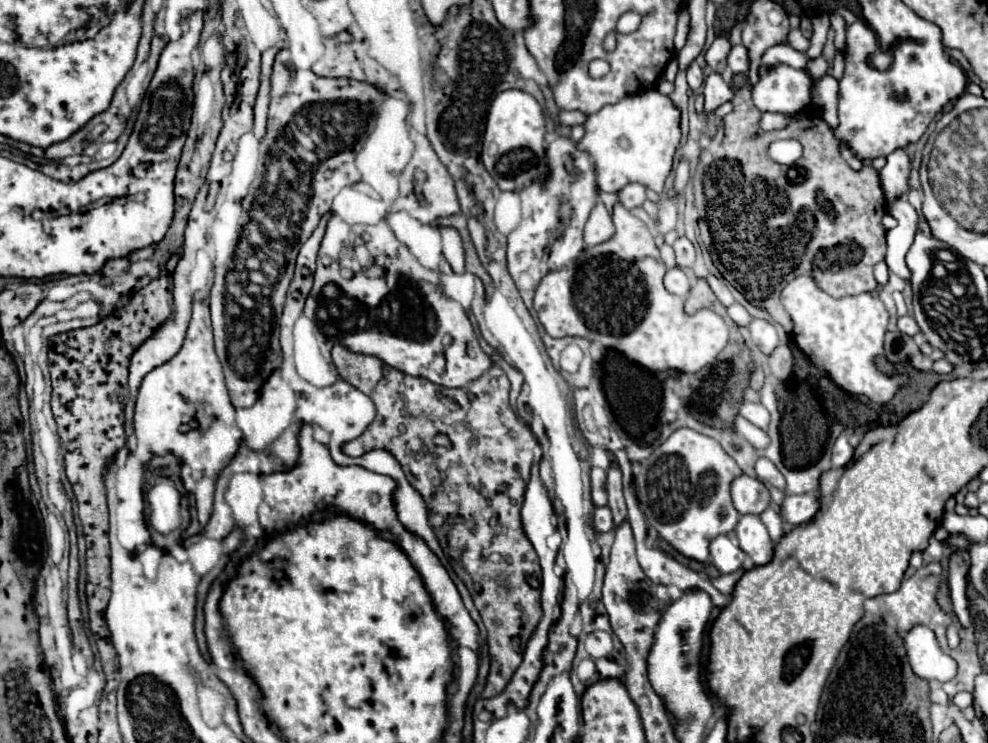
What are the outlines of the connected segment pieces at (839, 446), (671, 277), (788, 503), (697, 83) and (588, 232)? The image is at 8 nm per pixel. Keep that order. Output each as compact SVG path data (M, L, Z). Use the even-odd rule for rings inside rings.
M839 437L833 445L833 467L845 467L853 459L853 447L847 443L845 437Z
M675 267L675 269L669 269L665 273L665 289L673 295L679 295L679 297L687 297L689 295L689 289L691 289L691 283L689 283L689 277L685 275L683 269Z
M805 493L805 495L789 495L783 501L781 507L781 517L793 525L801 525L807 523L809 519L813 519L813 515L819 511L819 495L813 493Z
M693 61L693 63L689 65L689 69L687 69L687 83L689 83L689 87L695 91L695 89L699 89L699 87L703 85L703 81L705 81L703 71L701 71L701 67Z
M599 201L595 205L595 209L591 211L591 217L585 225L585 243L587 245L599 245L607 239L613 237L613 219L611 219L611 213L607 211L607 207Z

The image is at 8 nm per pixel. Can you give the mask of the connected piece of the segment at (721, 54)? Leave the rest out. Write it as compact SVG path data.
M719 35L713 45L709 47L709 51L705 53L705 59L707 59L707 65L713 67L713 71L717 73L723 73L725 67L727 67L727 55L731 51L731 41L729 41L729 35Z

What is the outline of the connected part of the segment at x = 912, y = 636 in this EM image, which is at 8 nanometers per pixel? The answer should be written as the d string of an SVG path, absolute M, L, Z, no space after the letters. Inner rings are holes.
M915 625L903 635L907 659L915 675L927 681L949 681L957 675L957 663L947 655L927 625Z

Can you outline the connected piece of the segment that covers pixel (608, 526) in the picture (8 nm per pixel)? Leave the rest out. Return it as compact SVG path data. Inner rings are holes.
M607 505L595 509L593 527L595 527L595 531L611 531L613 529L613 517L611 517L611 511Z

